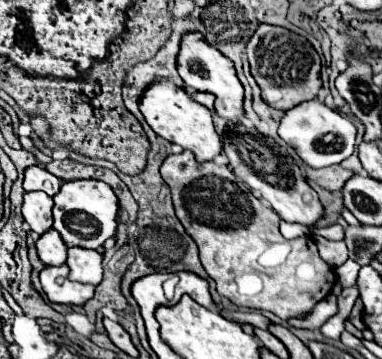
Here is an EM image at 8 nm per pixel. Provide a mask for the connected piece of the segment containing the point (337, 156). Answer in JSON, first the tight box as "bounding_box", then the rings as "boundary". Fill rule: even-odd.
{"bounding_box":[277,100,357,168],"boundary":[[[319,100],[301,102],[299,106],[287,110],[285,116],[281,118],[281,124],[279,124],[277,132],[291,148],[295,148],[299,158],[305,164],[309,164],[311,168],[325,168],[325,166],[339,164],[345,158],[349,158],[355,150],[357,130],[353,126],[353,122],[349,118],[341,116],[339,112],[327,108]]]}

